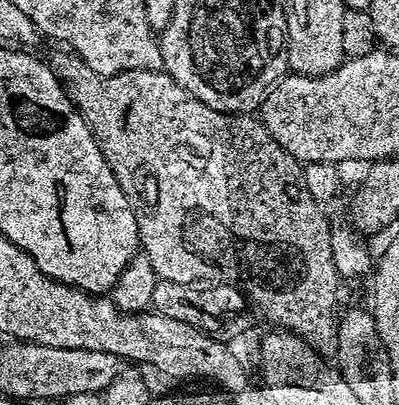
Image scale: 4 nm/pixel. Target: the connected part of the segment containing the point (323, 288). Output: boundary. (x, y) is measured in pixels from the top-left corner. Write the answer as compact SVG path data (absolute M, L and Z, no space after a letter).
M57 49L53 59L51 58L51 66L53 72L64 83L65 91L69 94L69 99L77 108L77 112L84 117L87 126L93 130L93 136L107 165L111 165L127 201L133 206L140 250L150 259L151 267L157 274L158 280L166 279L180 283L208 281L213 285L237 287L256 310L258 307L265 314L266 321L273 323L269 325L283 331L292 331L294 335L307 341L307 345L311 345L311 349L315 349L321 355L336 356L337 320L339 318L337 286L343 283L343 279L338 274L335 260L332 257L330 222L316 204L315 198L308 192L307 185L304 184L302 164L298 163L295 157L291 157L291 153L284 151L279 145L279 141L275 141L275 137L271 137L271 133L267 133L260 118L249 113L216 111L203 105L203 101L191 97L191 93L187 93L187 89L183 89L183 85L179 85L173 80L168 71L164 69L160 71L124 71L118 75L96 75L78 55L74 55L68 49Z

